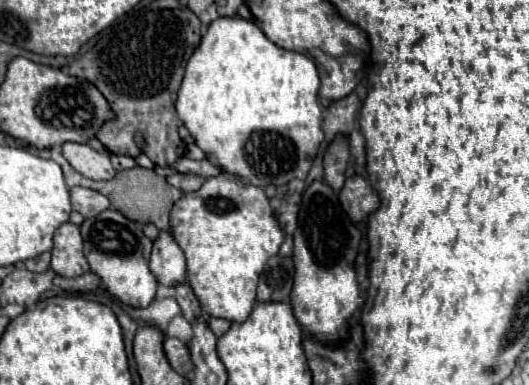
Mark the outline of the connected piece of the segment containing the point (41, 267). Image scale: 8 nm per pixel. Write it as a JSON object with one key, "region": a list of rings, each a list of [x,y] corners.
{"region":[[[44,252],[42,256],[38,258],[32,258],[32,260],[26,260],[26,268],[30,272],[46,272],[50,268],[50,252]]]}

